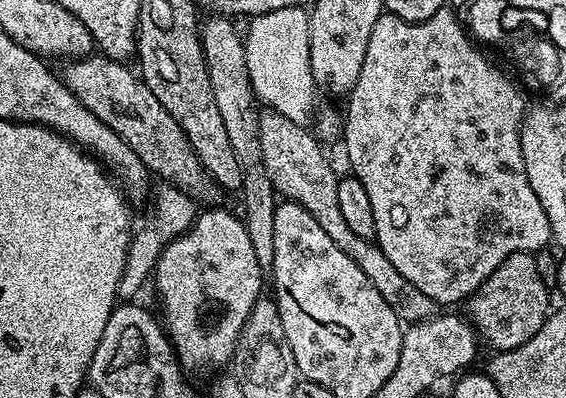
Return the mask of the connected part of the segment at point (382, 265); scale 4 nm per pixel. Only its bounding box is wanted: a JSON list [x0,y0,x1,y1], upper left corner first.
[259,109,439,324]

